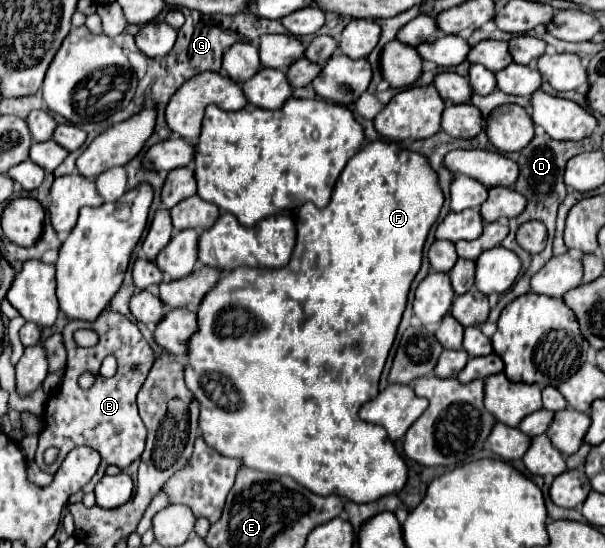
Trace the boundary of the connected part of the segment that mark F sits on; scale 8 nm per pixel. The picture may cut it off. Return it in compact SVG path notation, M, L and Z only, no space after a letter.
M370 142L366 144L342 170L330 204L326 208L316 208L314 204L304 204L298 210L296 220L296 246L292 252L290 262L284 268L278 270L264 270L264 268L236 268L216 282L216 286L204 296L198 308L198 330L188 340L188 364L184 368L184 380L188 390L194 394L194 400L200 406L200 418L198 428L200 436L208 446L218 450L224 456L242 458L246 460L248 468L270 472L270 474L282 474L292 476L296 482L306 486L308 490L320 494L320 496L346 496L348 500L356 504L372 502L380 496L394 494L402 490L408 478L408 470L404 460L396 454L394 444L388 440L386 430L368 424L358 418L358 410L364 402L372 400L378 394L378 380L384 368L384 362L388 358L388 352L392 348L398 324L402 320L402 312L406 308L408 290L410 284L420 270L422 264L422 246L428 236L428 230L436 222L440 208L444 204L442 190L438 186L436 172L430 168L424 156L416 152L408 152L404 148L398 148L396 144L388 142Z

